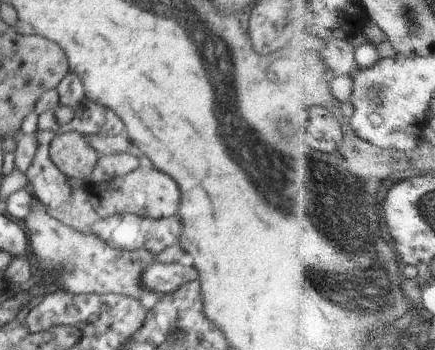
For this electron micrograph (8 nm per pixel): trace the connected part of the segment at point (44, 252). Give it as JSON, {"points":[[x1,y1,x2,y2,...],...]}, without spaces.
{"points":[[38,205,21,224,28,235,31,259,41,261,44,274,53,273,56,276,54,285,58,290,73,294,125,295,136,299,148,292,142,285,142,275,147,267,157,262,155,254,150,250,128,251,113,248,91,234,91,230,65,226]]}

